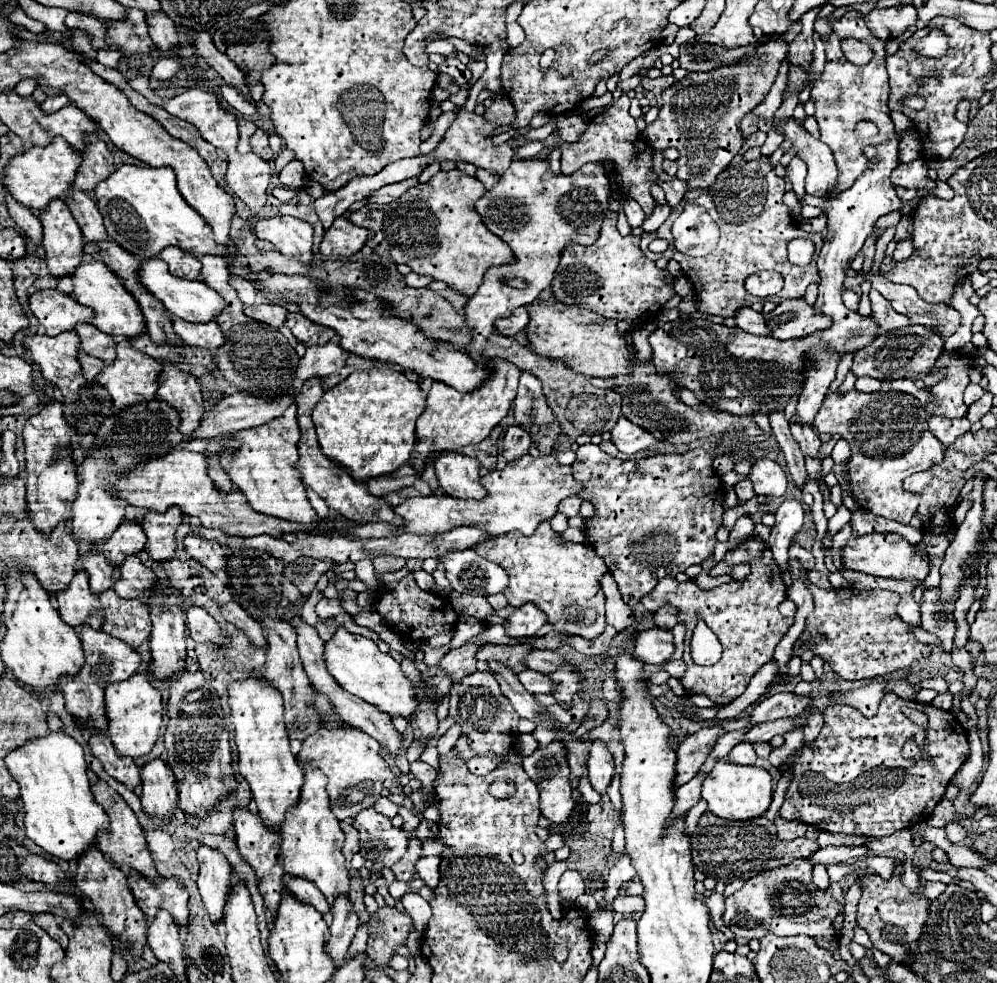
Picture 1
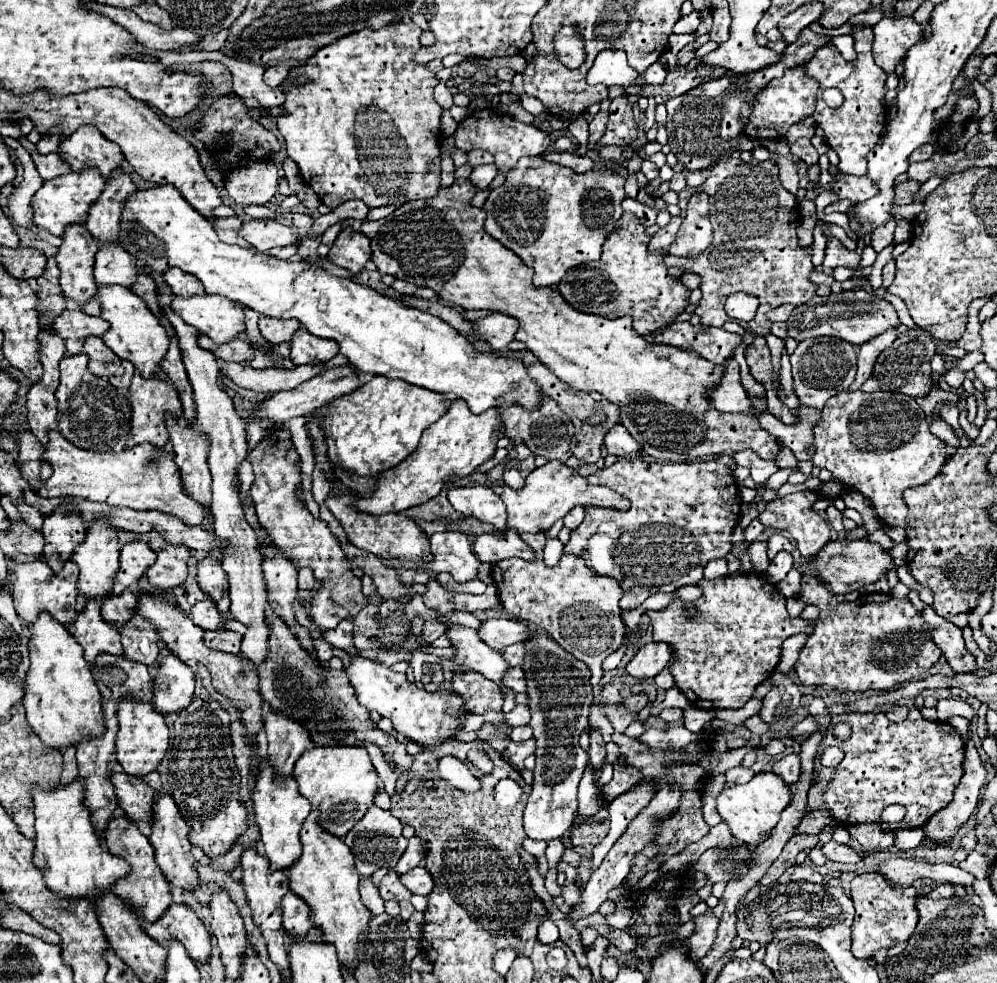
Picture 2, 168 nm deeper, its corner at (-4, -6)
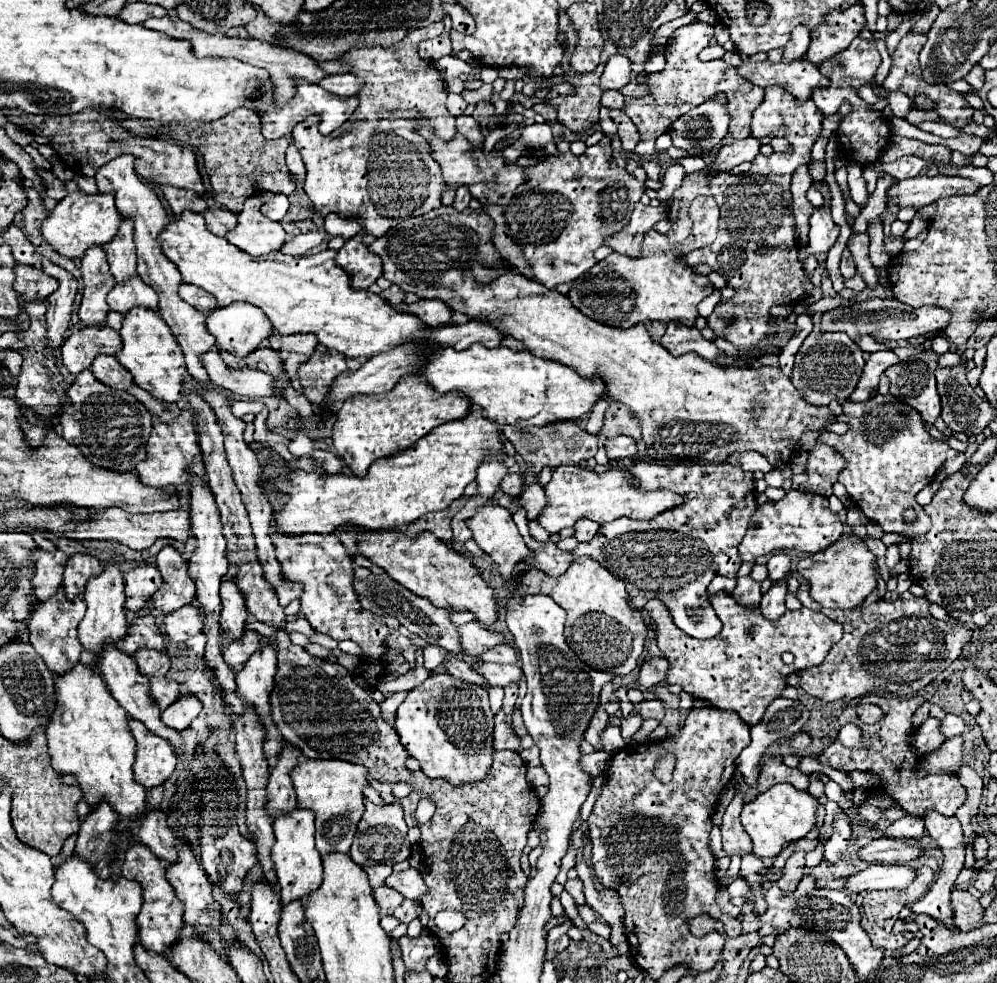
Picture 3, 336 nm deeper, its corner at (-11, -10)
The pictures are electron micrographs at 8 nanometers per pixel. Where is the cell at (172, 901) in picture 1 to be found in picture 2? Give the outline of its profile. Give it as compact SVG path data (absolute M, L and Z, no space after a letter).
M171 903L161 919L147 921L141 919L141 929L153 937L155 941L167 941L167 939L179 939L191 959L205 963L207 955L211 955L211 943L209 933L195 915L195 911L185 903Z

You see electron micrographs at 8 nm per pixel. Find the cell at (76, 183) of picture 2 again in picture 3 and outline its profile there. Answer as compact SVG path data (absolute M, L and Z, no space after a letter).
M82 191L66 195L62 201L56 203L50 217L42 223L44 239L64 257L68 259L82 259L86 255L86 249L94 245L106 245L110 243L118 227L122 223L122 215L118 215L118 209L114 205L114 195L98 193L98 195L86 195Z

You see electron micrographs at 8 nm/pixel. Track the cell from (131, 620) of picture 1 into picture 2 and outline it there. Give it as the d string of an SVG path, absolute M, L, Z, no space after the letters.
M133 615L127 623L117 625L123 645L123 657L151 665L159 655L159 635L157 631L139 615Z

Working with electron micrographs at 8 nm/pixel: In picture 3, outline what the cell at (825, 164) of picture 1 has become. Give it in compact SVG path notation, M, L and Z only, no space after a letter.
M918 175L912 179L898 181L888 191L898 207L924 207L934 203L940 197L952 195L972 195L980 189L980 185L972 179L964 177L944 177L944 175Z

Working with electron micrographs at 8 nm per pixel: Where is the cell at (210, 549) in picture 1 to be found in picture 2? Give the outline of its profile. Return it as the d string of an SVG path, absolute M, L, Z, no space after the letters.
M205 557L197 563L197 583L205 593L211 595L211 599L217 603L217 607L223 611L223 615L229 613L229 581L221 567L219 559Z

